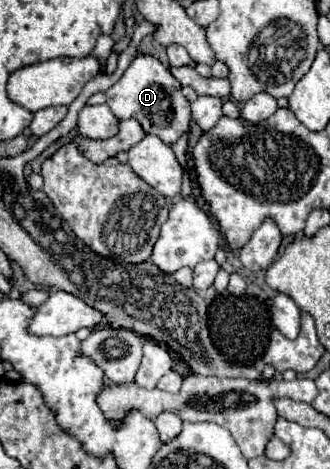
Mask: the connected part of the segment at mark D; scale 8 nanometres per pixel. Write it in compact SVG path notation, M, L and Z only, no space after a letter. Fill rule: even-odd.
M137 55L123 77L105 93L107 105L117 119L135 119L145 133L157 135L163 143L173 145L183 133L189 131L191 107L181 93L179 81L169 69L153 55Z

